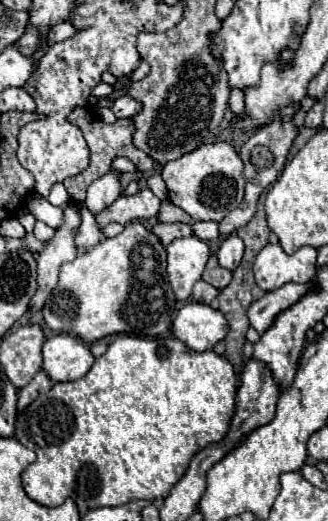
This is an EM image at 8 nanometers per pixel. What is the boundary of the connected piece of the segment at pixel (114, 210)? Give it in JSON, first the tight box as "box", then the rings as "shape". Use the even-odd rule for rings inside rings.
{"box":[97,188,161,228],"shape":[[[143,188],[133,196],[119,196],[109,208],[97,214],[97,222],[101,228],[107,226],[109,222],[127,224],[131,220],[151,218],[159,212],[159,208],[161,208],[161,200],[149,188]]]}

